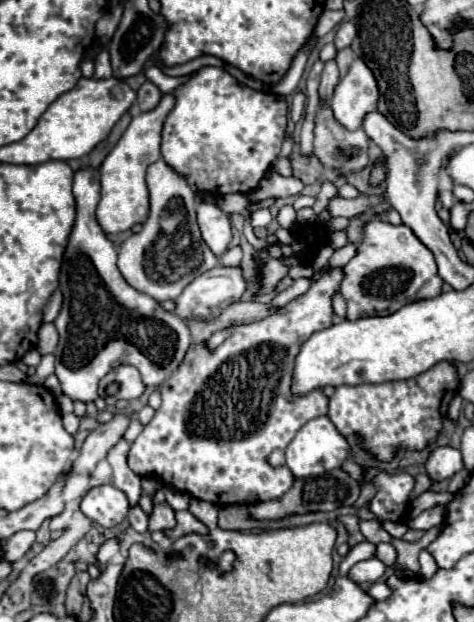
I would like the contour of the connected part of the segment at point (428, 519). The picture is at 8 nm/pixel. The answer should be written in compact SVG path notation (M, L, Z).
M434 505L432 509L420 513L416 519L412 519L408 525L414 527L414 529L422 529L422 531L426 531L426 529L432 529L432 527L442 525L444 515L446 515L446 507L444 507L444 505Z

